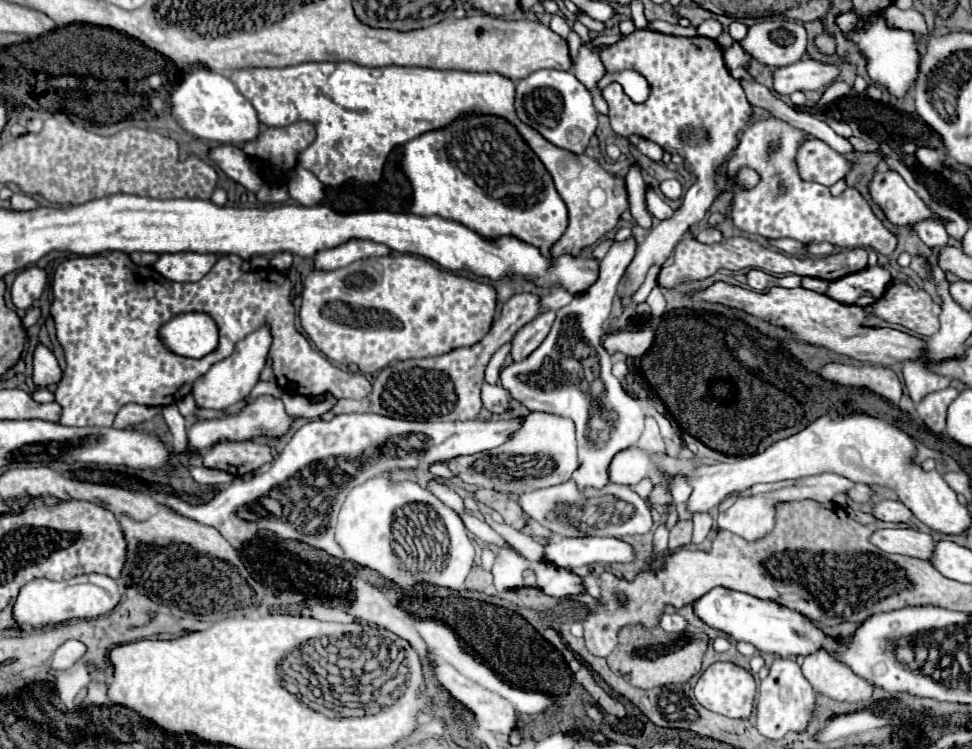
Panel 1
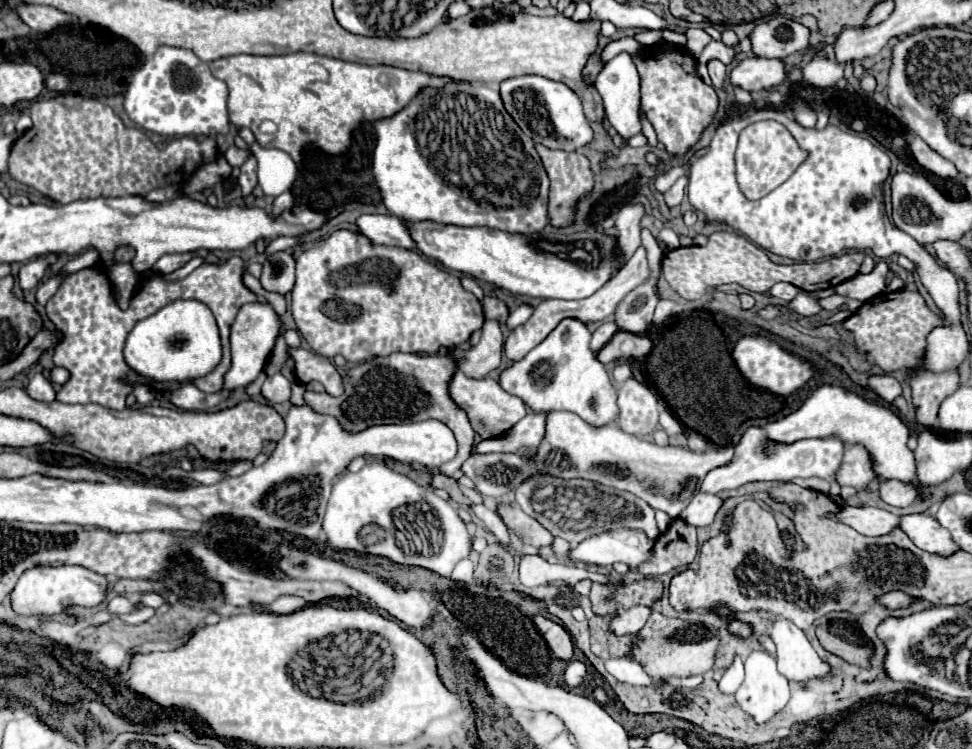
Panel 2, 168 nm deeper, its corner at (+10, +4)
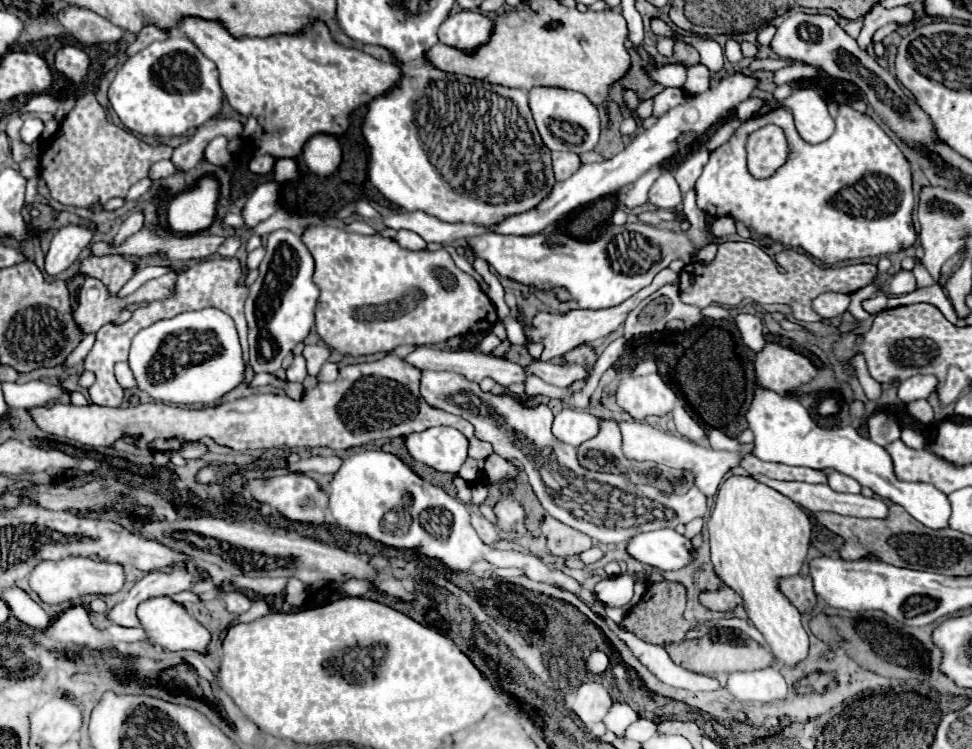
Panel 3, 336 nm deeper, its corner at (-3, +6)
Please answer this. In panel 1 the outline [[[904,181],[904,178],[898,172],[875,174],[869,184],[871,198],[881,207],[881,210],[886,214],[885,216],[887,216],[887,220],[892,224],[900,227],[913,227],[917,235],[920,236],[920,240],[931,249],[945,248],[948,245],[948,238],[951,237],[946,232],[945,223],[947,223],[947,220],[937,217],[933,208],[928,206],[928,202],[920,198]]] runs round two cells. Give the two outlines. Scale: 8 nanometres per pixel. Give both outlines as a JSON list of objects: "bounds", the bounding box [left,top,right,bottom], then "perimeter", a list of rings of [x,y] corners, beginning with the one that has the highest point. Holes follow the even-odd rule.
[{"bounds":[869,172,947,227],"perimeter":[[[880,172],[869,184],[871,198],[881,207],[887,220],[900,227],[916,227],[926,220],[945,225],[947,220],[937,217],[928,202],[904,181],[898,172]]]},{"bounds":[913,220,951,250],"perimeter":[[[929,220],[920,222],[913,229],[920,236],[920,240],[931,249],[939,250],[945,248],[948,245],[948,238],[951,237],[946,232],[945,225],[940,225],[940,223]]]}]

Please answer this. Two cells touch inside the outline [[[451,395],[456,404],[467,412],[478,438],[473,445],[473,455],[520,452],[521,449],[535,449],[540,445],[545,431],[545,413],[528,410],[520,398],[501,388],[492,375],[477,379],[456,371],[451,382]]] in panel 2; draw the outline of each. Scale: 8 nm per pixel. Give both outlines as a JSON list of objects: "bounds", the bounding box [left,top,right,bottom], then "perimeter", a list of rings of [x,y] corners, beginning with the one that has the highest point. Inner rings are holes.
[{"bounds":[451,371,528,439],"perimeter":[[[456,371],[451,382],[451,395],[456,404],[467,412],[478,439],[499,436],[509,430],[515,422],[521,420],[528,411],[526,404],[517,396],[508,394],[492,375],[477,379],[468,377],[464,372]]]},{"bounds":[472,410,545,454],"perimeter":[[[531,410],[515,422],[509,430],[499,436],[478,439],[473,445],[472,454],[520,452],[521,449],[532,448],[540,445],[545,431],[545,413],[536,413]]]}]

